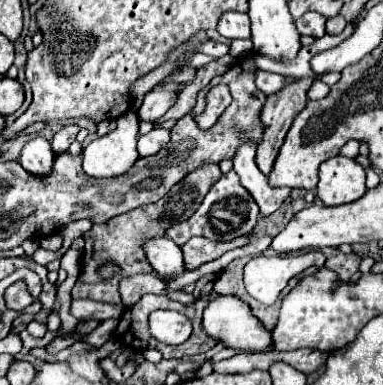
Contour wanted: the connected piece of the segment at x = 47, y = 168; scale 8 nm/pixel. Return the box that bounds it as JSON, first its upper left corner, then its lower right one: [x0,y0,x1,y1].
[19,136,55,178]

